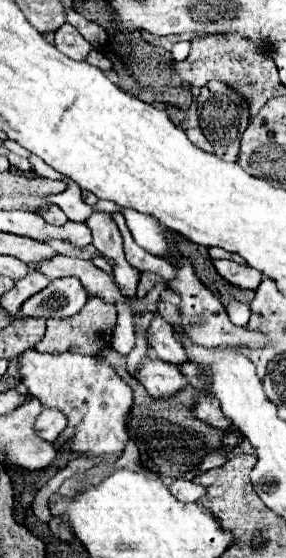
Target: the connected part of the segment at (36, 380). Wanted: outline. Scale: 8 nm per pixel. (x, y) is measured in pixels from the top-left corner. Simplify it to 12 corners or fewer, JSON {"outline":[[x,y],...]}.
{"outline":[[27,350],[31,396],[65,412],[55,442],[123,452],[133,390],[105,358]]}

